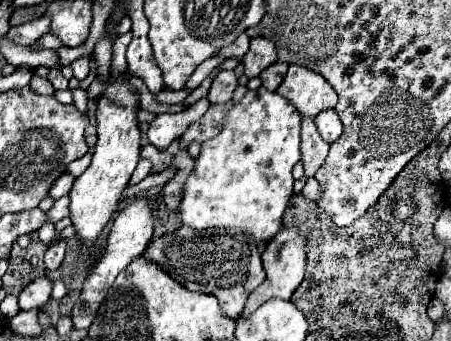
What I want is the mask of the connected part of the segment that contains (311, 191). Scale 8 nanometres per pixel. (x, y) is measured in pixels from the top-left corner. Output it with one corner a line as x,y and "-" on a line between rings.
308,178
306,180
306,186
304,186
304,190
302,190
302,196
304,198
308,198
308,200
318,200
318,196
320,196
320,186
318,186
318,182
316,182
316,178

